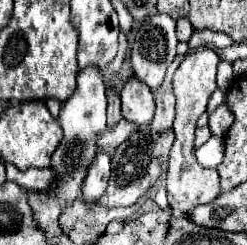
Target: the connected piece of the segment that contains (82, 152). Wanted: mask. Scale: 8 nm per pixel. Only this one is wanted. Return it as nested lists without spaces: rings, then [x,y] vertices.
[[[86,66],[78,74],[78,88],[76,92],[62,104],[58,122],[64,130],[64,138],[56,152],[52,154],[52,168],[56,172],[54,178],[54,190],[48,190],[50,194],[56,194],[60,200],[60,206],[66,206],[66,202],[74,202],[74,198],[82,196],[80,188],[86,178],[86,170],[90,162],[94,160],[94,154],[98,152],[96,134],[104,132],[106,128],[106,94],[104,94],[104,76],[98,66]]]

